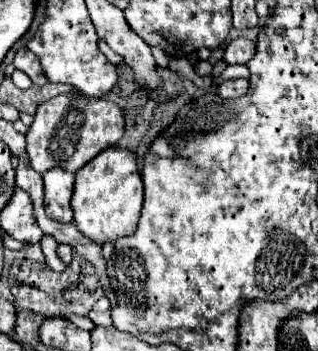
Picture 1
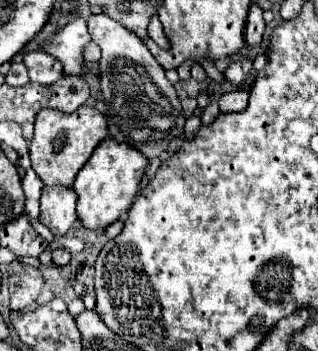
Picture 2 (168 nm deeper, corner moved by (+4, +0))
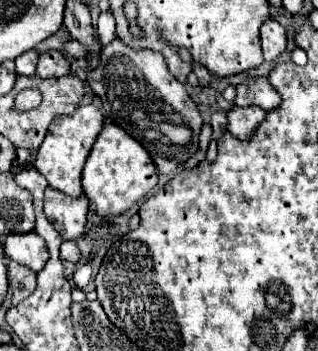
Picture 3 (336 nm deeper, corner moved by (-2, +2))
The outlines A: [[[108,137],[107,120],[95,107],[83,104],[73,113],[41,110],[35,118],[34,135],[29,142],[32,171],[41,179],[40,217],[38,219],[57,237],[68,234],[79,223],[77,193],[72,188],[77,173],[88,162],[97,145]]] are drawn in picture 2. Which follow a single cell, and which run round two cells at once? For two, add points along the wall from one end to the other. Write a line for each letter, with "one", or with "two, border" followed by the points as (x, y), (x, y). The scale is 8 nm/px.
A: two, border (43, 186), (61, 184), (71, 187)

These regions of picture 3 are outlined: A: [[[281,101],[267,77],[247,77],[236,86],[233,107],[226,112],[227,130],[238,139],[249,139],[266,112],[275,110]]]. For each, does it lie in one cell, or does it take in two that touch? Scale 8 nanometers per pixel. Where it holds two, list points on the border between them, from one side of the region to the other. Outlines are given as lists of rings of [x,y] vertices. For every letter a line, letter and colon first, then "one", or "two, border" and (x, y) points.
A: two, border (234, 104), (240, 106), (256, 104), (265, 112)

